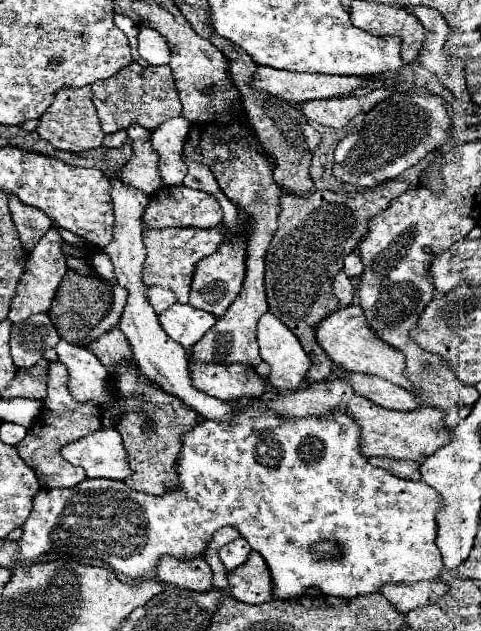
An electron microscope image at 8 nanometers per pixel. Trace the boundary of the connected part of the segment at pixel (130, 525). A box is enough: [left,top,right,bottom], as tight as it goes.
[17,398,443,600]

